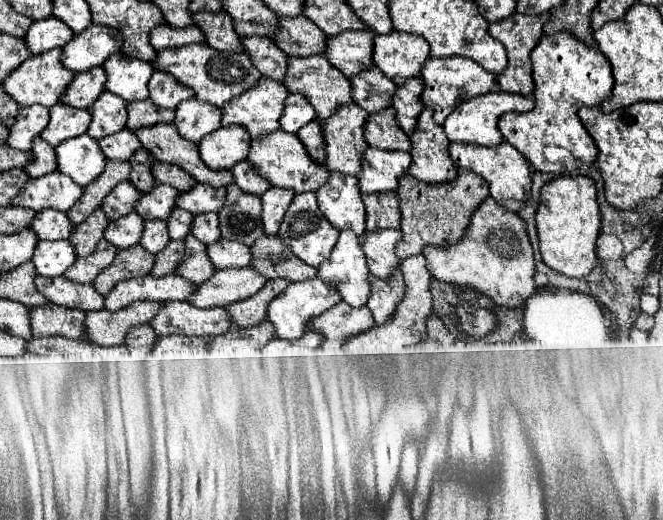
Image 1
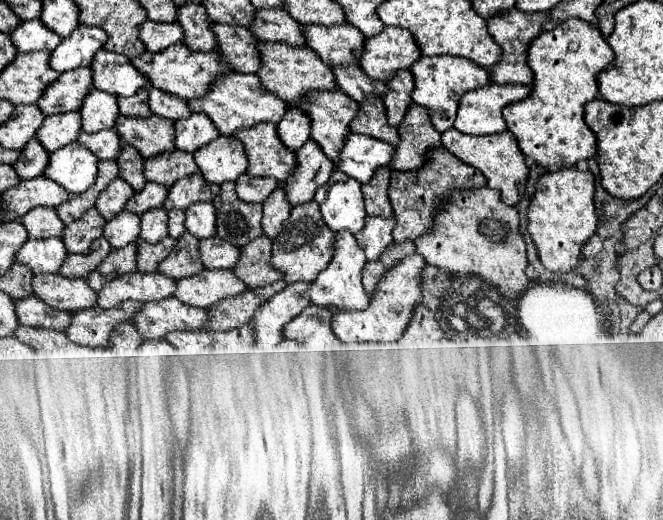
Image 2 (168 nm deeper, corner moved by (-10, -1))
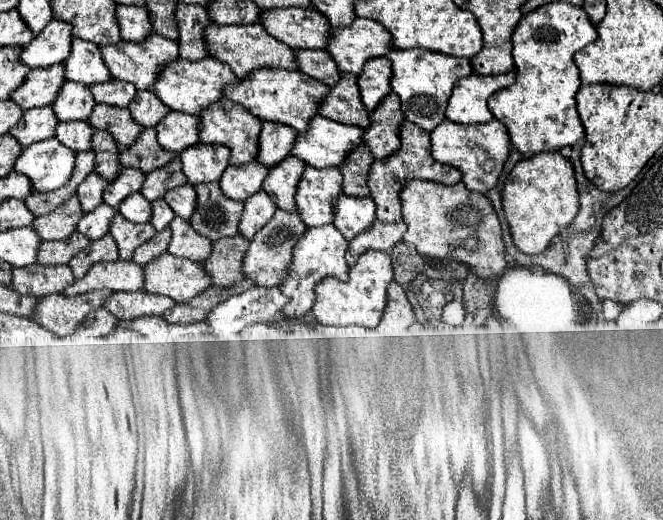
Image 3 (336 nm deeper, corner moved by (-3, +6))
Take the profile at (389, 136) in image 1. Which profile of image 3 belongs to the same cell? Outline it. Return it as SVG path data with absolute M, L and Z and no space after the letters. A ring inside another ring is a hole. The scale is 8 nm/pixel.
M343 73L335 85L329 87L329 97L321 101L319 115L345 123L345 125L357 125L357 127L367 127L369 125L369 113L365 111L357 87L357 75L353 73Z

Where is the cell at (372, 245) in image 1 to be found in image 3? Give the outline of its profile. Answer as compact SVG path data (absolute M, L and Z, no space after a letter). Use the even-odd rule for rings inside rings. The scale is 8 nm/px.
M339 195L333 209L333 225L343 233L347 241L365 231L375 221L375 203L371 197Z

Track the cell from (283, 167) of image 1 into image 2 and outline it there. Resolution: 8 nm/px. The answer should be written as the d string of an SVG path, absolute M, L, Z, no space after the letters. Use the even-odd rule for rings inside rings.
M258 124L254 128L240 130L234 136L244 142L248 152L246 172L250 176L274 176L284 184L292 166L296 166L296 152L284 146L274 124Z

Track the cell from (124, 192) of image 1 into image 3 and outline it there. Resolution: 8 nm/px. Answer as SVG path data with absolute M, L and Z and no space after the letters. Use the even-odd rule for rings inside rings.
M91 173L89 177L85 177L85 181L77 187L77 197L81 201L81 209L85 213L93 211L95 207L99 207L103 203L103 189L109 185L109 181L105 181L101 175Z

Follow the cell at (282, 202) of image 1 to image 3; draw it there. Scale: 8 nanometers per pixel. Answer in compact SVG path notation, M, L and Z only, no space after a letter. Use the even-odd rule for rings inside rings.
M265 191L255 193L253 197L249 197L249 201L245 201L245 209L239 221L239 235L251 239L273 217L275 211L277 207Z

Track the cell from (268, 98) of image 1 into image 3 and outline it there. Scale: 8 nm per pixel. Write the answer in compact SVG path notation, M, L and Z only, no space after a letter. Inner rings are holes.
M177 59L161 69L157 75L157 81L149 85L149 91L153 91L169 109L173 111L183 111L183 113L193 113L199 115L201 109L207 105L215 103L221 99L225 83L237 83L239 79L235 73L229 69L229 65L217 61L217 59L201 59L201 61L187 61L187 59Z

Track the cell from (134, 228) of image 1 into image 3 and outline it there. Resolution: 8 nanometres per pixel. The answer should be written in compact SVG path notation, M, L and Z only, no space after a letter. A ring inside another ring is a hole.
M99 205L95 211L89 211L81 217L81 221L77 223L77 233L85 235L85 237L91 237L91 239L99 239L103 235L109 233L109 223L113 219L117 211L109 205Z

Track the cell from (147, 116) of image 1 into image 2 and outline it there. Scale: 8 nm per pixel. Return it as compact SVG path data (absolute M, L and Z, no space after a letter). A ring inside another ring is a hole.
M138 90L130 98L118 98L120 114L122 116L136 116L136 118L150 118L152 110L148 108L148 90Z

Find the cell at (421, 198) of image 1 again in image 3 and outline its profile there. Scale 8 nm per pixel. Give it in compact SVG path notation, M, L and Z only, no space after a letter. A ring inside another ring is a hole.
M403 121L399 125L399 139L401 139L399 151L385 157L385 159L375 159L373 169L369 169L369 191L371 191L371 199L375 201L379 221L393 223L393 221L401 219L399 191L411 179L431 179L431 181L439 181L443 185L453 185L453 183L461 181L461 173L457 169L433 161L433 157L429 153L429 133L427 131L419 129L413 123Z

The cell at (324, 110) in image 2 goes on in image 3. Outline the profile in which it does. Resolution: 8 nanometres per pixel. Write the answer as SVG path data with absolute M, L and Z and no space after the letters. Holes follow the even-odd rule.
M255 69L249 77L243 77L237 85L229 83L223 89L223 97L231 99L233 103L243 105L261 121L273 121L293 127L295 131L303 133L309 125L309 119L317 115L317 107L321 99L329 93L329 87L313 77L307 77L301 71L287 71L287 69Z

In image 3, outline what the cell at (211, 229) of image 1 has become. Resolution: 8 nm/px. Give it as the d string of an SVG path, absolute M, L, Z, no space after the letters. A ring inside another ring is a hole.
M181 185L177 189L169 189L169 193L165 193L163 197L169 207L175 211L175 215L183 217L183 219L189 219L193 215L193 209L195 209L195 187L193 185Z

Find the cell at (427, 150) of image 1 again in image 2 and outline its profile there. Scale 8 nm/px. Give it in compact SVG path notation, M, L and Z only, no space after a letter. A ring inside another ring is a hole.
M412 104L406 112L406 118L402 126L398 128L400 144L396 146L396 158L392 162L394 170L418 170L428 162L428 152L442 146L442 140L432 128L432 122L428 120L428 110L420 108L418 104Z

